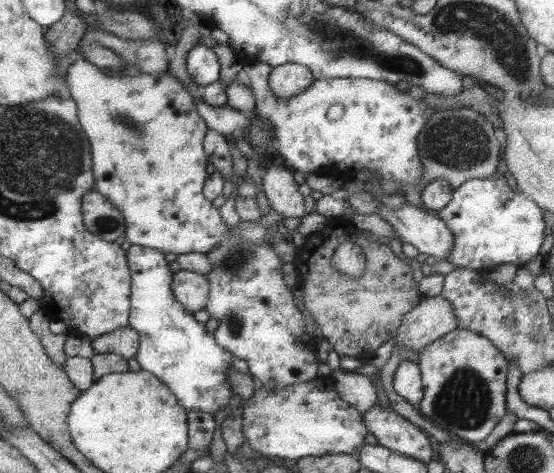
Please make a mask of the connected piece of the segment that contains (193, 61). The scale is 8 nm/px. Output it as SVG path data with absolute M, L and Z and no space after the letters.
M205 44L196 45L187 54L187 73L200 87L219 82L219 59L211 48Z

